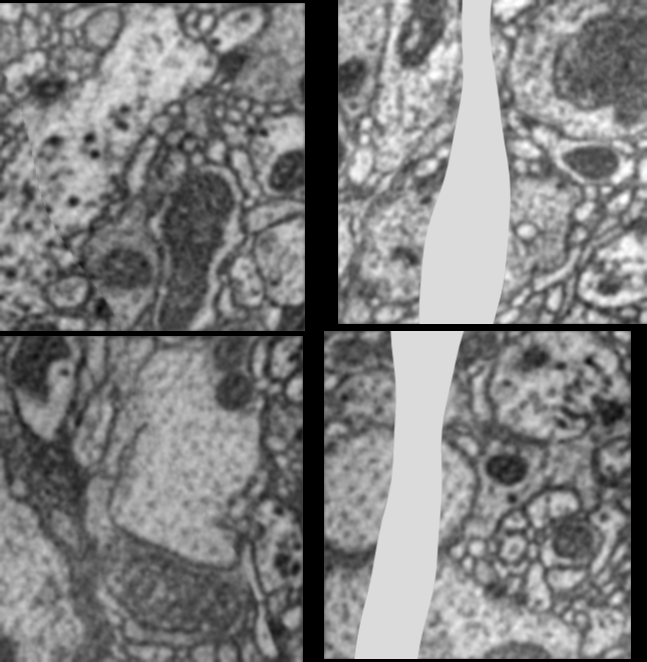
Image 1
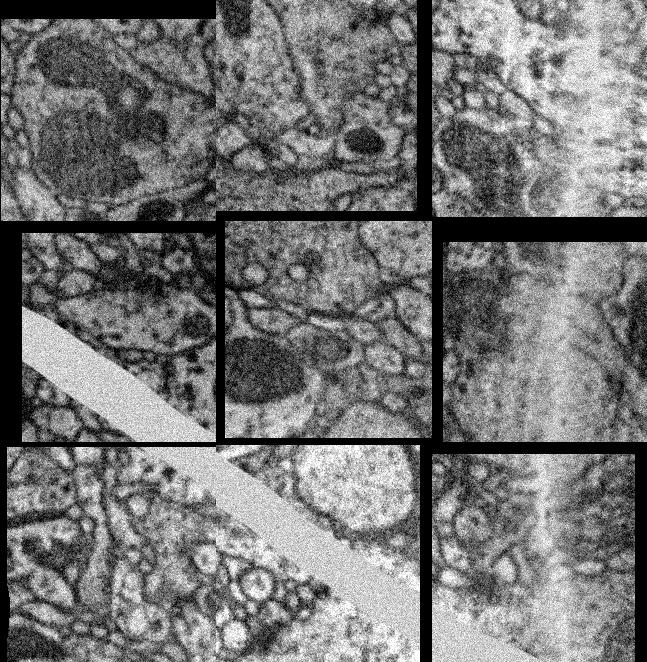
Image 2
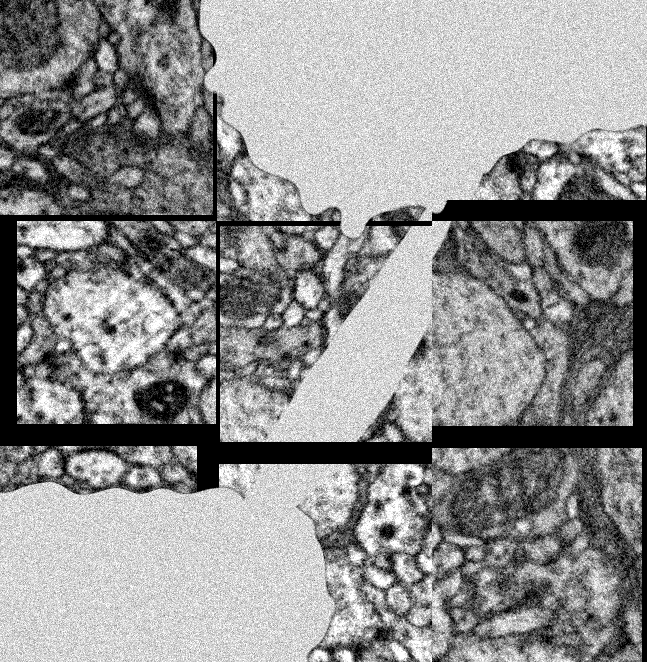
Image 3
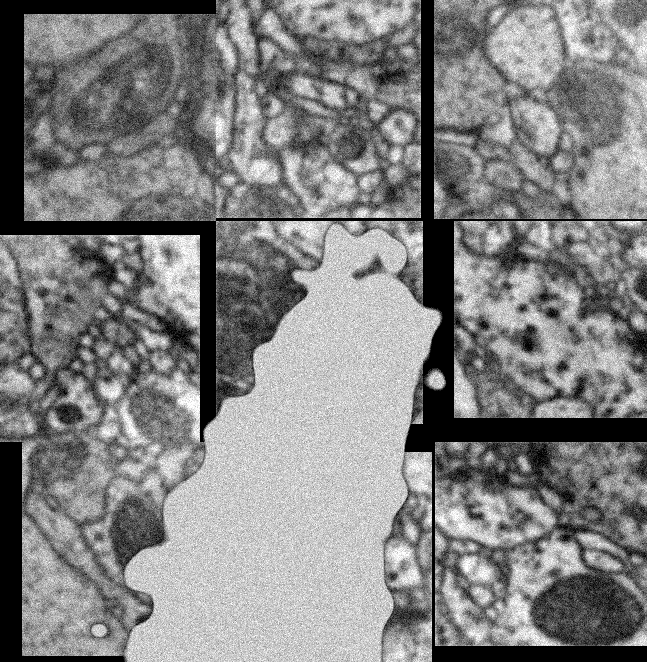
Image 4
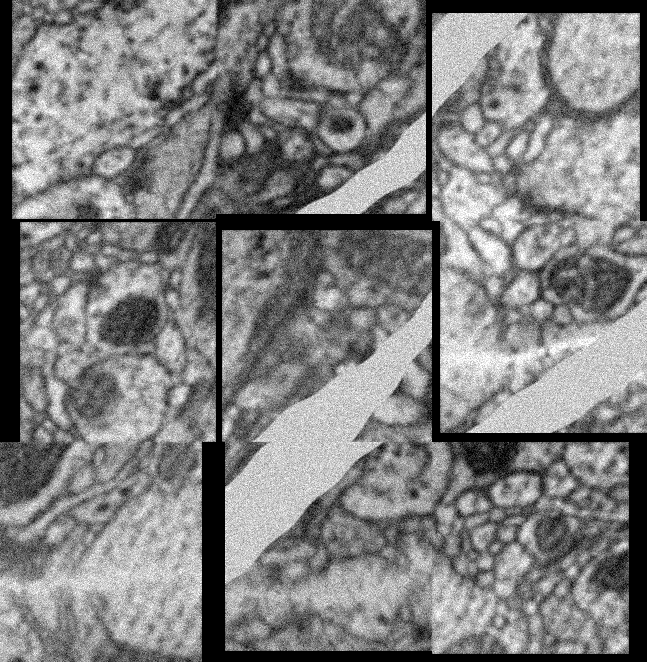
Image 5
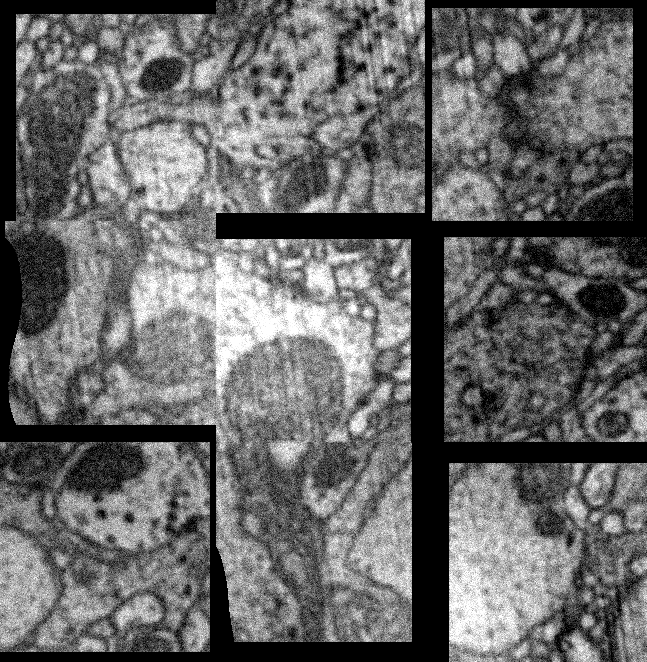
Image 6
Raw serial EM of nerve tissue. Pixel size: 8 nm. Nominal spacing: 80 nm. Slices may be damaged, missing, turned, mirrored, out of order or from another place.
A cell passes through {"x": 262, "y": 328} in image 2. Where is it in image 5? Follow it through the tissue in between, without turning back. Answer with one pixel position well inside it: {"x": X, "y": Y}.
{"x": 597, "y": 282}

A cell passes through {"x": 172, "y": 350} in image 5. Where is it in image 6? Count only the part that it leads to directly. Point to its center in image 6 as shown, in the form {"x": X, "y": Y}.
{"x": 211, "y": 70}

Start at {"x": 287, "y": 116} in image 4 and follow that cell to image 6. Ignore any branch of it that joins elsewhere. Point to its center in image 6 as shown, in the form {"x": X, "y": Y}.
{"x": 92, "y": 589}

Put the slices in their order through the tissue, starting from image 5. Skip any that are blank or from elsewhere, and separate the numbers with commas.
5, 3, 1, 6, 2, 4

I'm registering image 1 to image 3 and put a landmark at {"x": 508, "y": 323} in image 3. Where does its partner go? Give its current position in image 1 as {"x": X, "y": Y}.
{"x": 137, "y": 456}

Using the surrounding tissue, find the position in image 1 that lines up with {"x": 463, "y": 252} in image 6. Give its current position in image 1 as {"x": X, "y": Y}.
{"x": 413, "y": 112}

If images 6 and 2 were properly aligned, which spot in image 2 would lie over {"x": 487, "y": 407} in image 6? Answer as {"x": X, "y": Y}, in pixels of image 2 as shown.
{"x": 304, "y": 271}

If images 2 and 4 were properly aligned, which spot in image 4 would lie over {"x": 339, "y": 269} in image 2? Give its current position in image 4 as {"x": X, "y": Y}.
{"x": 465, "y": 81}

